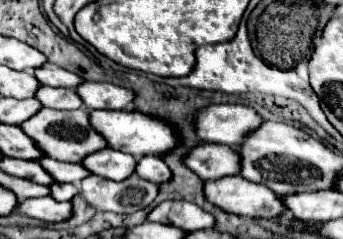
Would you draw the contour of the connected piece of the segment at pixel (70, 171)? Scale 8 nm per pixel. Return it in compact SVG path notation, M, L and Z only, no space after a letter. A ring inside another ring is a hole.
M45 156L45 160L39 160L39 164L43 164L43 168L53 174L53 178L57 182L69 182L69 184L79 184L83 178L87 178L91 172L83 166L83 164L71 164L71 162L59 162L53 160L49 156Z

